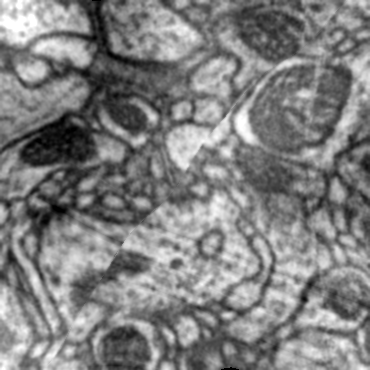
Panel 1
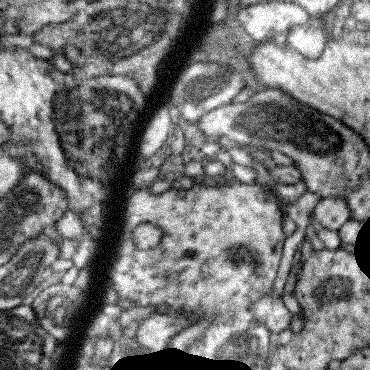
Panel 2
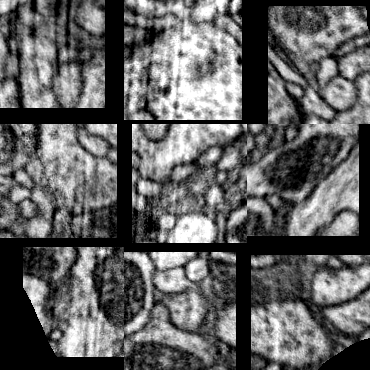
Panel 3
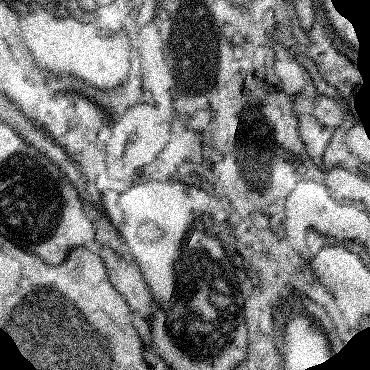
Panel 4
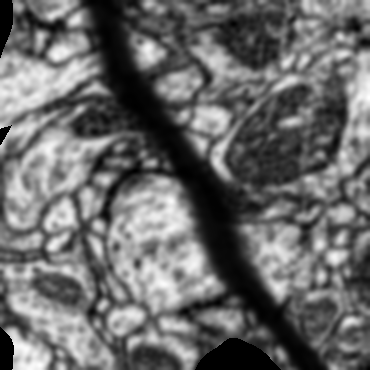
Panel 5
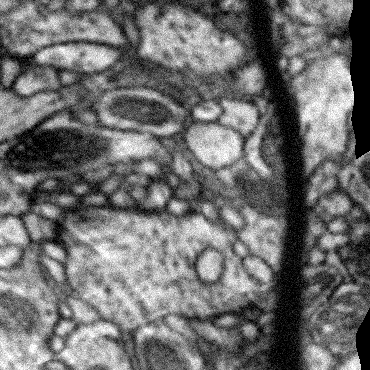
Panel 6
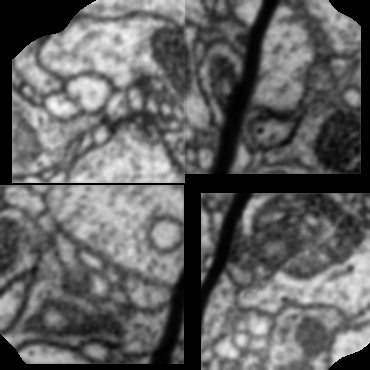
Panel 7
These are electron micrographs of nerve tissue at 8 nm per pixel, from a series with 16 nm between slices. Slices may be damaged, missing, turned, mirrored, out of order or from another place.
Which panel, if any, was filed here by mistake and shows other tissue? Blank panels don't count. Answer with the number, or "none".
4

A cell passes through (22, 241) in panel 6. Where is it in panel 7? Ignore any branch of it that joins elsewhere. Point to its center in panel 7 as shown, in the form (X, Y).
(91, 92)

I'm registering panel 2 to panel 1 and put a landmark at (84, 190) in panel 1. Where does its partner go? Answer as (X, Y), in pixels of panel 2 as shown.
(243, 163)

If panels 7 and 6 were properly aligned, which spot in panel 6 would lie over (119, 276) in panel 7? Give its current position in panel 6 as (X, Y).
(249, 309)

